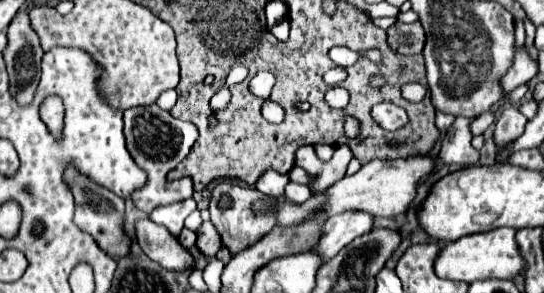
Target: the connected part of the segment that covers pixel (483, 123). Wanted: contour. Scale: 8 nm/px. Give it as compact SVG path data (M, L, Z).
M487 112L487 114L481 114L479 118L473 120L473 124L471 124L471 132L475 134L473 128L477 128L477 134L483 134L483 132L491 126L491 122L493 122L493 114L489 114L489 112Z

